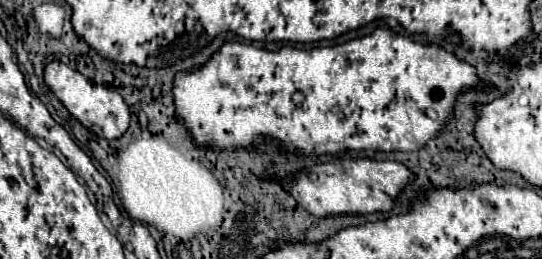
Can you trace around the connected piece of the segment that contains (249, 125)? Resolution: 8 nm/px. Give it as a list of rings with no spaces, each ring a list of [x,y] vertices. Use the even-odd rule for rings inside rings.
[[[382,27],[376,29],[368,37],[360,37],[354,41],[348,41],[338,47],[322,47],[322,49],[292,49],[292,47],[282,47],[278,53],[270,53],[266,49],[256,49],[254,45],[244,45],[244,43],[226,43],[220,53],[216,53],[202,69],[198,71],[186,71],[178,73],[174,81],[174,101],[176,101],[176,113],[178,117],[186,123],[188,131],[192,133],[192,139],[200,145],[212,145],[216,151],[220,149],[232,149],[232,147],[248,147],[252,141],[258,141],[262,135],[272,135],[280,139],[288,149],[298,149],[304,155],[316,157],[322,153],[338,153],[342,149],[374,149],[374,151],[416,151],[420,149],[430,137],[436,137],[438,131],[442,129],[444,121],[452,113],[454,97],[460,93],[464,87],[472,87],[478,83],[476,69],[464,61],[458,61],[454,55],[446,53],[444,49],[436,45],[422,45],[414,43],[410,37],[400,37],[392,33],[390,29]],[[426,109],[436,111],[436,119],[430,119],[424,111]]]

